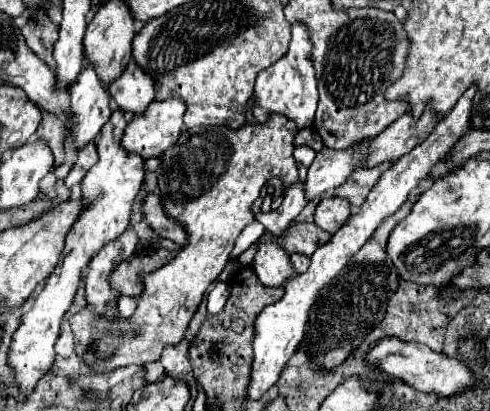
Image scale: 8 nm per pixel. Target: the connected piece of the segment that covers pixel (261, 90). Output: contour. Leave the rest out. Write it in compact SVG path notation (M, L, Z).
M295 22L291 26L293 38L289 44L287 54L277 60L273 66L265 68L255 82L255 120L265 122L265 118L271 112L283 114L291 120L297 122L297 128L309 128L315 118L317 102L319 102L319 92L317 92L317 78L315 78L315 64L311 60L313 52L313 42L311 42L311 32L305 22Z

